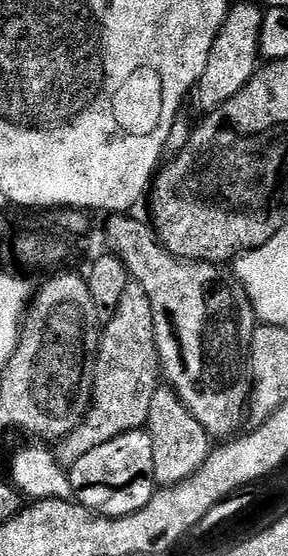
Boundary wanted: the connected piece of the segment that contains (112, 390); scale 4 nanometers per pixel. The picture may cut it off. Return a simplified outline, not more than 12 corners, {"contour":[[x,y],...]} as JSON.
{"contour":[[130,280],[97,347],[78,459],[148,423],[162,382],[153,302]]}

